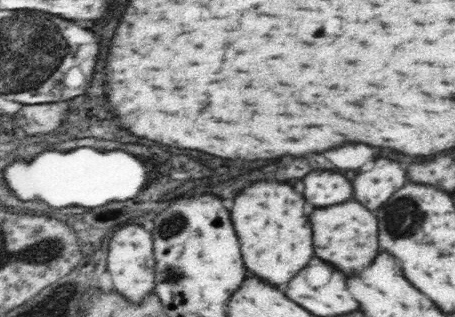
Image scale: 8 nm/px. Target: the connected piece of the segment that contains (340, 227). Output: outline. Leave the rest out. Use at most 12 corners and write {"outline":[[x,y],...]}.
{"outline":[[359,202],[313,212],[317,256],[353,276],[379,254]]}

